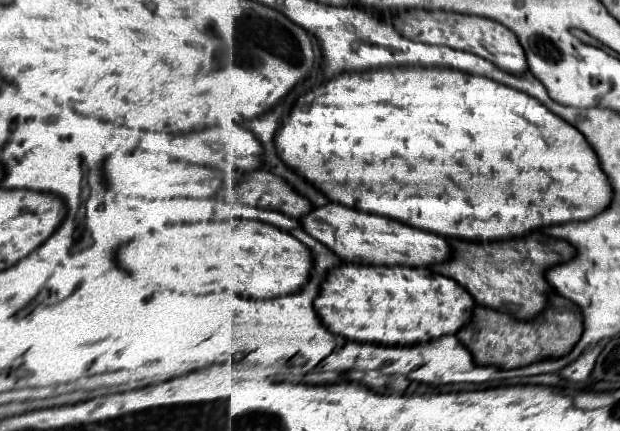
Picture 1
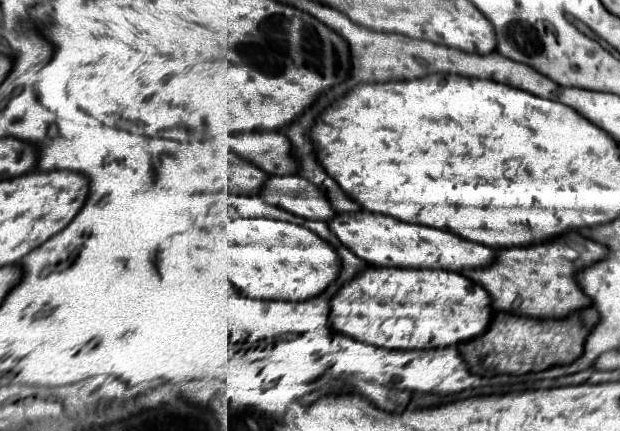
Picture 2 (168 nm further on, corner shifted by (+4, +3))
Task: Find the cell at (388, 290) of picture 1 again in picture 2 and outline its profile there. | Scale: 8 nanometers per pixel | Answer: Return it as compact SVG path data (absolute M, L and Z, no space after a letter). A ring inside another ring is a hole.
M367 265L355 279L347 281L329 301L329 323L335 331L385 349L431 349L457 345L483 333L491 323L491 299L481 285L455 271L437 269L383 269Z

